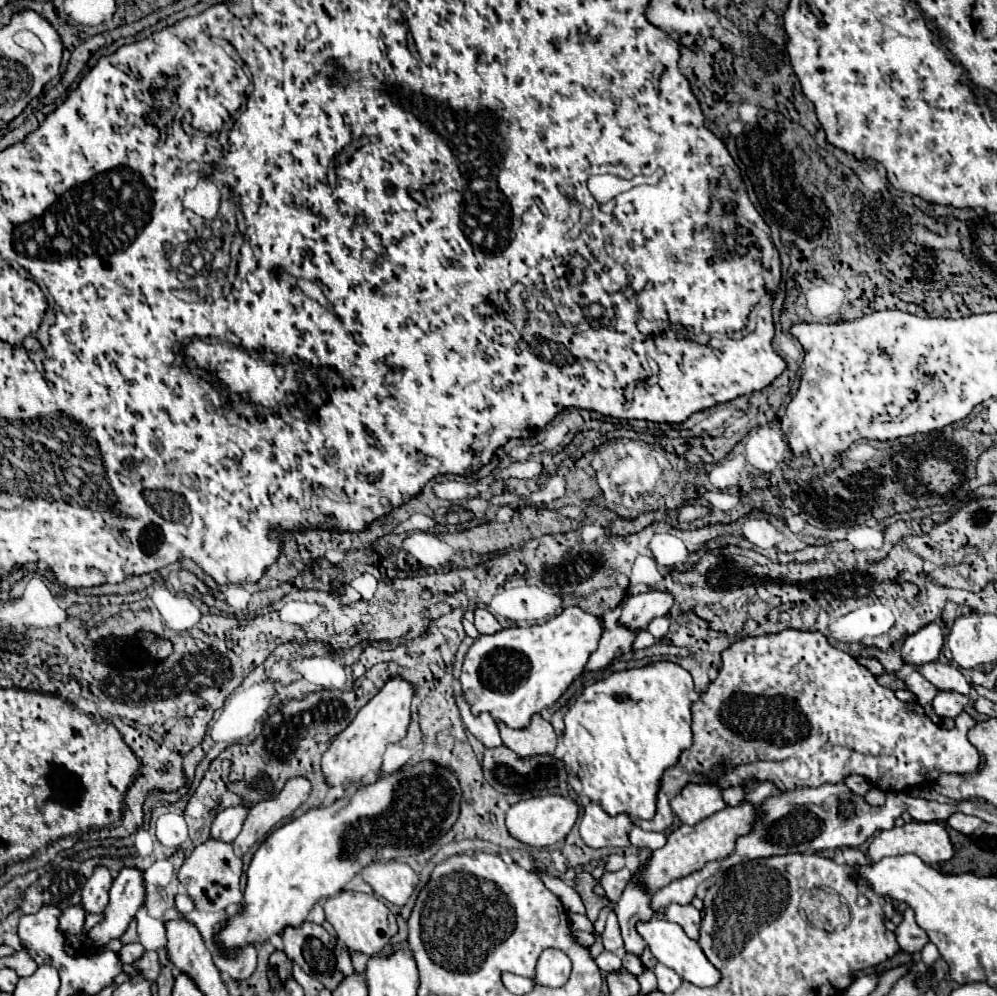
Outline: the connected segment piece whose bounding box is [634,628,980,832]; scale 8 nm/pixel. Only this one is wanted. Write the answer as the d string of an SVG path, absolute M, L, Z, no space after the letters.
M784 630L784 632L778 632L778 634L766 634L766 636L752 636L752 638L742 638L738 642L734 642L728 650L722 652L722 668L716 676L716 680L708 686L708 690L700 696L698 702L692 704L692 734L694 734L694 742L688 750L682 752L680 760L676 766L668 768L664 772L664 778L662 778L662 786L660 786L660 794L658 794L658 810L656 810L656 816L652 820L636 820L634 824L644 828L644 830L654 830L654 832L666 832L672 822L674 822L674 812L670 808L670 800L682 792L684 786L688 784L712 784L712 786L718 786L720 790L726 790L730 786L744 786L746 782L750 780L756 780L758 784L762 782L772 782L780 792L788 792L788 790L794 790L794 788L804 788L804 786L822 786L826 782L830 784L836 784L836 782L842 782L846 776L852 776L852 774L858 774L858 776L864 776L872 786L884 790L884 792L900 792L904 790L906 786L918 786L918 784L934 784L936 778L940 774L946 774L946 772L954 772L954 774L968 774L968 772L974 772L980 764L980 756L978 756L978 750L968 742L966 734L968 730L976 724L976 720L962 712L958 718L956 718L956 726L952 730L944 730L944 728L938 728L926 714L924 710L916 704L916 702L900 702L894 692L890 688L884 688L876 682L876 676L866 670L864 666L860 666L852 656L848 656L846 652L834 648L824 634L820 632L800 632L800 630Z

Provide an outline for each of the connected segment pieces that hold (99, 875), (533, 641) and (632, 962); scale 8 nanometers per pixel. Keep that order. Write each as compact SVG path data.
M98 866L92 874L92 878L82 888L82 900L80 906L86 914L100 914L104 912L108 904L108 890L112 886L110 870L104 866Z
M576 606L562 610L562 614L538 626L504 628L492 636L480 636L470 646L464 658L460 674L462 698L470 702L470 710L474 716L488 712L496 722L504 722L508 728L526 728L534 714L538 714L544 708L550 708L566 692L566 688L574 682L574 678L582 674L590 654L598 648L600 636L602 636L602 622Z
M626 954L622 960L624 960L624 968L626 968L630 974L634 974L634 976L640 976L640 974L644 972L644 964L640 962L640 958L634 958L634 956Z

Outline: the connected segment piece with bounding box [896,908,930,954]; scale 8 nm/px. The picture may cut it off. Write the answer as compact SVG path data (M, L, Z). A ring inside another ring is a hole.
M910 908L902 914L902 922L896 928L896 940L898 940L900 948L904 952L910 952L910 954L920 952L930 942L928 934L916 924L914 912Z

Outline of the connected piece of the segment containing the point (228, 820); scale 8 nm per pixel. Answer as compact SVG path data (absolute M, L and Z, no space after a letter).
M234 806L234 808L226 808L222 810L214 824L212 824L212 830L210 830L210 838L214 840L220 840L220 842L232 842L238 832L242 830L242 824L244 824L244 818L248 814L248 808L246 806Z

